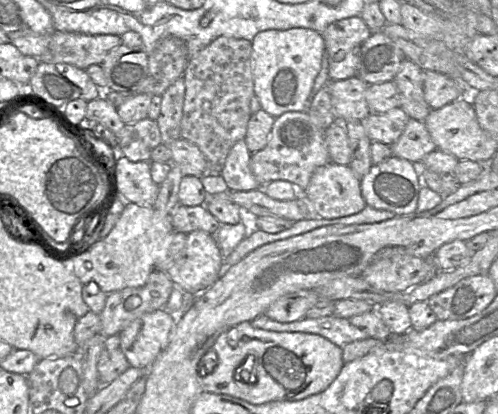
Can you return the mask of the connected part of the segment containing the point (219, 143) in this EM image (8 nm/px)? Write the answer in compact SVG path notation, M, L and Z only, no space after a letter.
M220 36L190 57L182 79L185 98L181 119L181 138L195 144L207 161L207 174L220 174L226 158L241 139L245 139L247 125L252 115L250 104L255 95L252 74L252 41Z

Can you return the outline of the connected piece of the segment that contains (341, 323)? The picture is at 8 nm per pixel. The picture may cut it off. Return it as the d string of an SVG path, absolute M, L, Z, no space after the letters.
M262 314L252 320L251 324L255 328L267 331L318 334L340 348L348 343L369 338L365 332L353 326L347 318L336 316L303 318L294 322L281 323Z

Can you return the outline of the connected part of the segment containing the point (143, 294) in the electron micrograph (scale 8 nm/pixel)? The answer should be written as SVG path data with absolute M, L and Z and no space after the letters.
M154 269L146 282L141 287L128 287L107 295L105 306L99 313L101 329L99 334L103 337L119 334L130 322L141 315L163 309L174 288L174 282L170 279L166 270Z

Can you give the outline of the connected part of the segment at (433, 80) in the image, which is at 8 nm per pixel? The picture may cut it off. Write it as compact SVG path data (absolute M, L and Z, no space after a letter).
M423 70L424 99L432 110L460 99L455 80L443 73Z

